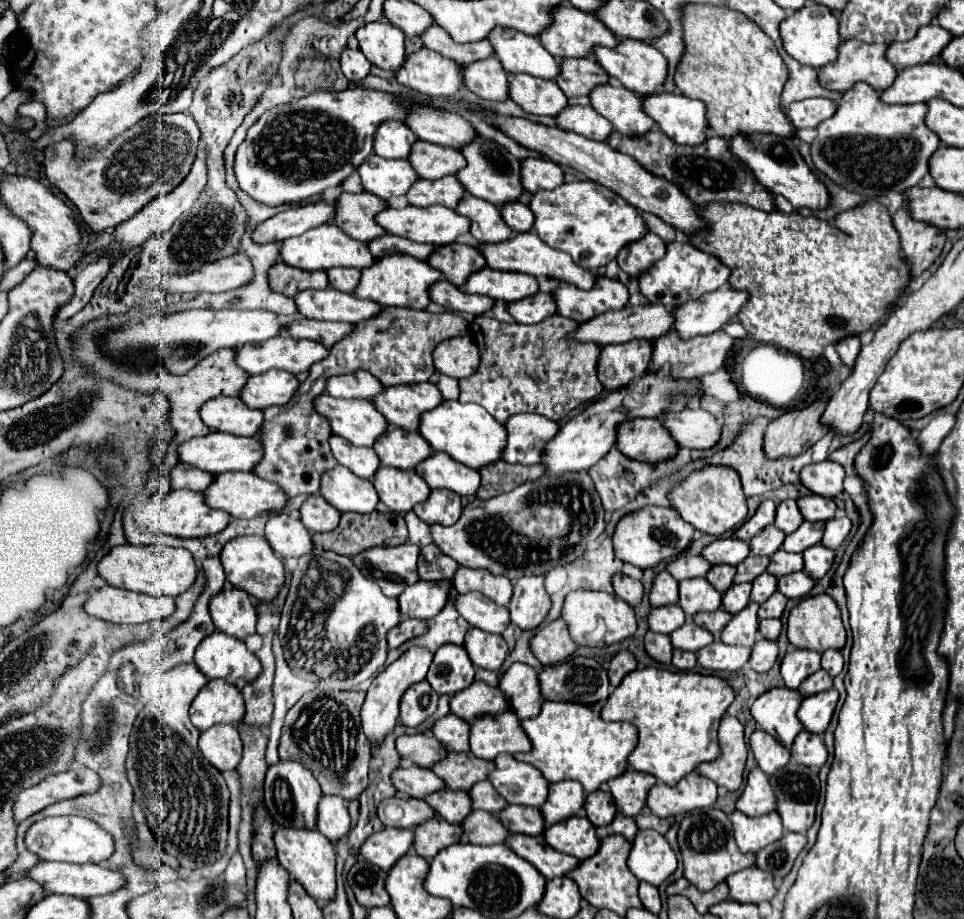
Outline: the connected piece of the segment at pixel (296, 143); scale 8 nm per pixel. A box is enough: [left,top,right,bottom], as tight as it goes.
[234,86,434,206]

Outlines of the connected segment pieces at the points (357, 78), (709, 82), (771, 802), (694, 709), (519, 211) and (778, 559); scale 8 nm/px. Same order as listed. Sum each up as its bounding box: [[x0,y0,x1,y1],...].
[[340,48,372,84],[674,4,796,140],[736,768,776,818],[602,668,734,786],[502,202,534,232],[768,548,804,576]]

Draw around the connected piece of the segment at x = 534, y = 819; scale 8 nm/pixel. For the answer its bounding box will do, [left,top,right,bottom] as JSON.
[498,806,546,836]

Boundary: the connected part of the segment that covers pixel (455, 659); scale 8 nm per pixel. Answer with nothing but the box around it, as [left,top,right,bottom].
[426,644,474,696]

